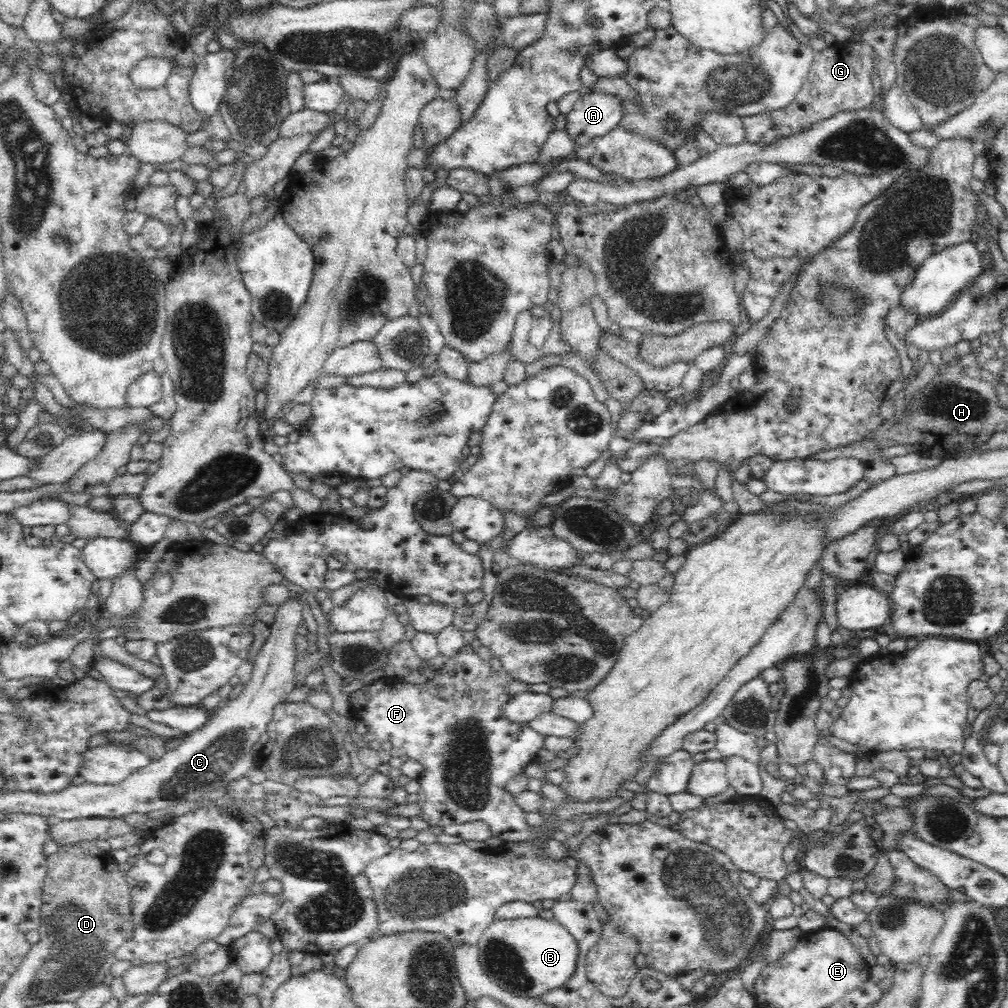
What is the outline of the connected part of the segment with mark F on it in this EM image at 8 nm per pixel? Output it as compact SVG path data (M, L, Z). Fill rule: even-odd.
M464 643L464 646L457 650L457 653L454 656L451 656L446 662L433 670L432 678L426 679L424 683L413 684L407 681L403 682L390 682L390 684L381 684L378 685L376 681L370 683L369 685L364 685L360 689L353 691L349 694L351 700L351 711L349 717L352 719L362 718L367 722L368 730L376 734L378 740L386 742L389 740L392 743L392 748L398 749L402 752L403 758L412 759L423 767L420 777L417 779L420 783L420 790L418 790L418 795L420 795L419 800L416 804L420 807L419 817L428 825L435 827L446 827L452 824L464 824L466 822L472 822L472 820L480 820L486 822L491 829L493 836L498 836L506 841L526 841L526 840L546 840L546 838L553 838L553 835L545 837L544 834L532 834L528 830L528 824L526 822L525 816L526 812L522 810L522 807L518 805L516 801L515 794L510 793L510 790L507 790L507 785L512 778L519 776L525 772L526 766L531 764L533 761L537 760L537 754L539 750L545 748L544 739L545 736L538 733L534 730L534 727L528 725L524 722L514 722L504 713L502 713L502 708L506 706L506 702L510 700L511 695L508 693L508 684L514 681L512 674L508 673L508 670L502 667L502 670L492 669L490 662L488 660L482 659L482 656L478 654L478 651L474 649L471 643ZM438 686L443 686L443 691L438 690Z

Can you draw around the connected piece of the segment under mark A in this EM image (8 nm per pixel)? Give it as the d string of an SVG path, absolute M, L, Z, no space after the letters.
M603 92L585 93L577 99L572 110L565 114L565 131L569 140L573 142L574 150L578 144L579 146L586 146L594 138L606 136L610 130L618 127L618 121L622 114L619 100L618 96L612 96L610 93L604 94Z

